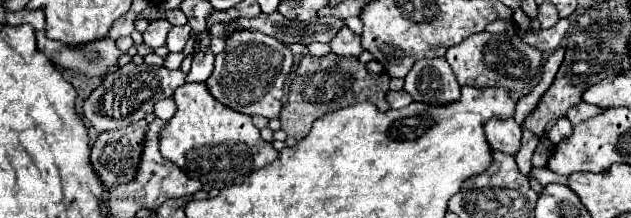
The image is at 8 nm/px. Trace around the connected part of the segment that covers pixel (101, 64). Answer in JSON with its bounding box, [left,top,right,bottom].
[35,30,121,76]

